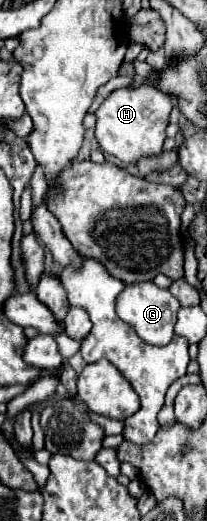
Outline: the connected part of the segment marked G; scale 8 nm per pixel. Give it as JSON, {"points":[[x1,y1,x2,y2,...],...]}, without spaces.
{"points":[[153,281,135,283,135,285,127,285,123,295,119,295,117,311,125,323,131,323,135,327,139,337,143,337,149,345,161,347,173,339,173,327,175,327,177,311,179,311,179,301,175,297,171,297,171,293,167,289,157,287]]}

